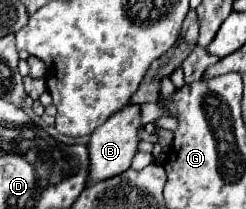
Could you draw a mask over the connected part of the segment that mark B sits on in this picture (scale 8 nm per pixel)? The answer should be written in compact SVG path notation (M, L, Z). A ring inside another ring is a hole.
M125 106L119 112L115 112L103 126L99 126L87 144L89 150L89 176L87 176L87 186L97 184L101 180L107 180L111 176L117 176L125 172L131 166L131 160L137 152L137 130L141 128L139 122L139 106Z

